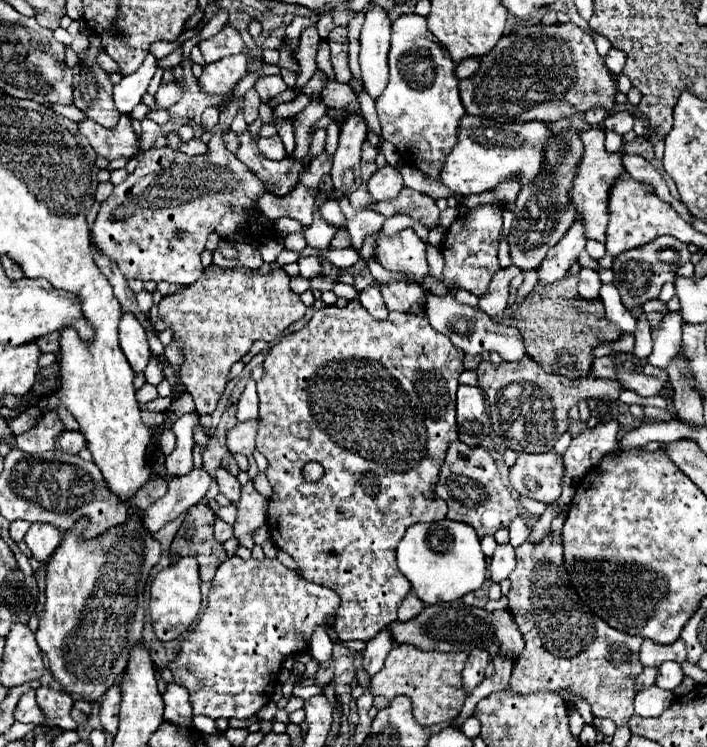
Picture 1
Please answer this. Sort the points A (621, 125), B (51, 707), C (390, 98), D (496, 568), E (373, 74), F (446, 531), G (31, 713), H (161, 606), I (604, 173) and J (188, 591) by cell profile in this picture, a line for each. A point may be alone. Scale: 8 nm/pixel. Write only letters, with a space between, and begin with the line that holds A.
A
B
C
D
E
F
G
H J
I

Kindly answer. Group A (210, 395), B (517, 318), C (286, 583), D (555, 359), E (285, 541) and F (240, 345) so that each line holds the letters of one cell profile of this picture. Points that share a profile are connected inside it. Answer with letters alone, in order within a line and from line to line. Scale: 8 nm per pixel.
A F
B D
C
E

